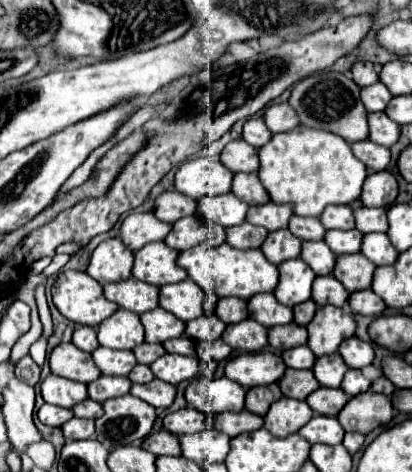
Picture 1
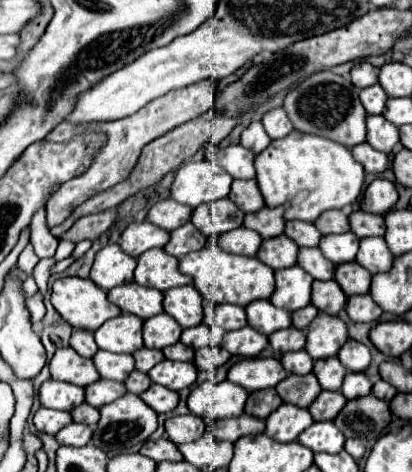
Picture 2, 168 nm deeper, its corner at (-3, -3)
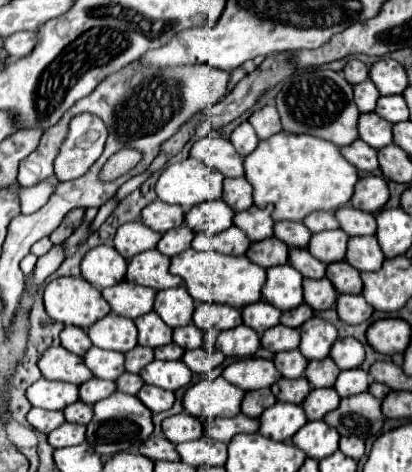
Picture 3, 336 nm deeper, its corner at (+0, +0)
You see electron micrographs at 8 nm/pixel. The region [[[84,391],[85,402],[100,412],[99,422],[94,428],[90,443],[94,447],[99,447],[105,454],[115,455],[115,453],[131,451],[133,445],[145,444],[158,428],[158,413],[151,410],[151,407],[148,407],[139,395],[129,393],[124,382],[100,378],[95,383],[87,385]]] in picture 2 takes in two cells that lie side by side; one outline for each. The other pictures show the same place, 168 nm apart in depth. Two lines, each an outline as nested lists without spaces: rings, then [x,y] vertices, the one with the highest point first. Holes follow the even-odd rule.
[[[100,378],[95,383],[90,383],[84,388],[85,402],[95,409],[103,408],[103,405],[123,397],[127,393],[124,382],[111,381]]]
[[[127,392],[123,397],[103,405],[103,408],[99,408],[98,411],[100,412],[100,418],[96,428],[94,428],[90,443],[94,447],[99,447],[105,454],[115,455],[115,453],[131,451],[133,445],[145,444],[150,435],[158,428],[158,413],[151,410],[151,407],[148,407],[147,403],[135,393]]]

